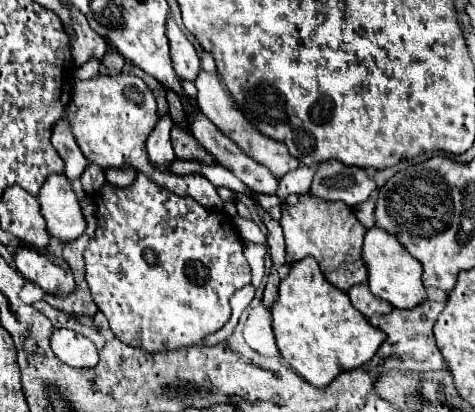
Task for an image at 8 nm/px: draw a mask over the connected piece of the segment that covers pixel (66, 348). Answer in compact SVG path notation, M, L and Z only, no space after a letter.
M67 328L53 330L51 350L61 362L73 368L93 368L99 362L95 344L89 338Z

